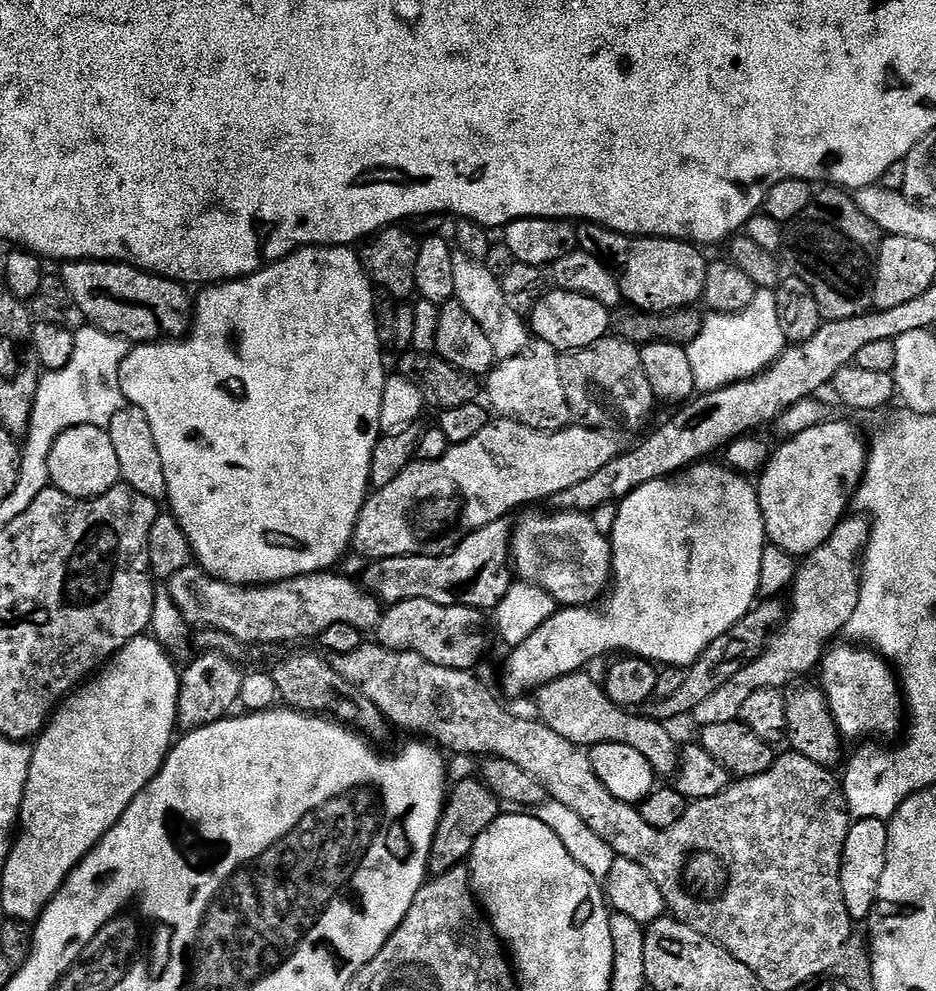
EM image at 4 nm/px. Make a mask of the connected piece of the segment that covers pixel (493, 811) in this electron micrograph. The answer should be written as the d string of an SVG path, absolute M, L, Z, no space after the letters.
M483 779L460 780L456 785L451 785L444 802L444 812L438 822L438 830L430 846L428 870L432 876L441 876L450 870L461 867L472 855L474 842L478 842L481 834L494 823L502 814L502 801L493 794Z

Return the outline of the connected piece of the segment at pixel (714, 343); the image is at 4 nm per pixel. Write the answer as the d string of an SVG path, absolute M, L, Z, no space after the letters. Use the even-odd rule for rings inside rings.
M757 291L754 302L746 310L729 316L712 314L705 319L702 334L687 345L690 367L694 369L694 382L701 393L716 392L728 384L748 380L765 372L784 352L786 341L779 329L776 293Z

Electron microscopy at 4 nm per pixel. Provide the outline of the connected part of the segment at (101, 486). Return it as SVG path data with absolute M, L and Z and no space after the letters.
M74 426L66 430L58 442L54 442L48 462L51 487L79 500L93 500L121 483L114 442L110 442L110 434L98 426Z

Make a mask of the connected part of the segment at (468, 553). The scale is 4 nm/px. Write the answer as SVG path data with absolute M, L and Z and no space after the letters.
M507 519L491 520L482 530L470 534L457 548L445 552L443 556L395 556L369 563L362 577L362 584L377 600L391 606L406 602L410 598L422 598L438 602L438 606L466 606L481 610L495 610L506 598L514 583L514 574L510 569L510 524Z

